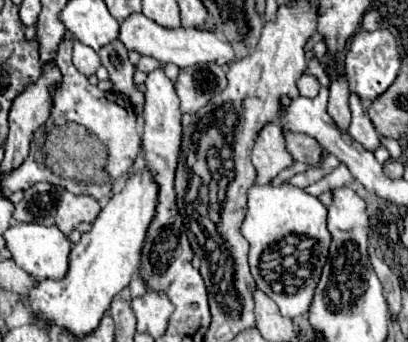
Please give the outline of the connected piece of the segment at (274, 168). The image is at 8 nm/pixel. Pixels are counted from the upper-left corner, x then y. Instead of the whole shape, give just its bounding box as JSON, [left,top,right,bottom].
[252,123,294,183]

